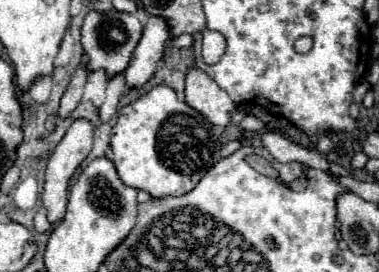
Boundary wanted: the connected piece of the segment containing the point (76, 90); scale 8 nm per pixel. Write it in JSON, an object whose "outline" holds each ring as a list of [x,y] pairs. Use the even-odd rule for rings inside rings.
{"outline":[[[80,64],[80,68],[76,70],[76,74],[72,76],[62,100],[60,100],[60,108],[58,108],[58,118],[68,118],[70,112],[78,106],[80,98],[82,98],[82,88],[86,84],[86,78],[88,78],[88,72],[84,70],[84,66]]]}

